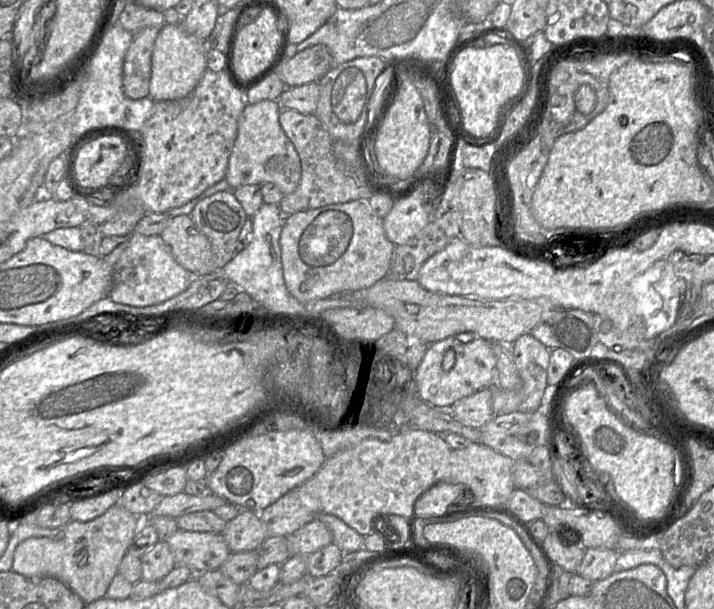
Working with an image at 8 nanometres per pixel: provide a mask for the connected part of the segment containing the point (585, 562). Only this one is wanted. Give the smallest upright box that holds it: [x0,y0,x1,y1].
[577,549,620,582]

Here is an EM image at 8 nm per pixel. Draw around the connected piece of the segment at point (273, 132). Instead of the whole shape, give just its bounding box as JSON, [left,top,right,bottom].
[225,100,301,193]

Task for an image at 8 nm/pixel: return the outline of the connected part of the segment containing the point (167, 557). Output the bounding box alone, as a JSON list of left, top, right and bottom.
[140,540,175,582]

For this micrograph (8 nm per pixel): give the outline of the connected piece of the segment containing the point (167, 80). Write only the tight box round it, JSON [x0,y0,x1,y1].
[149,20,207,102]

